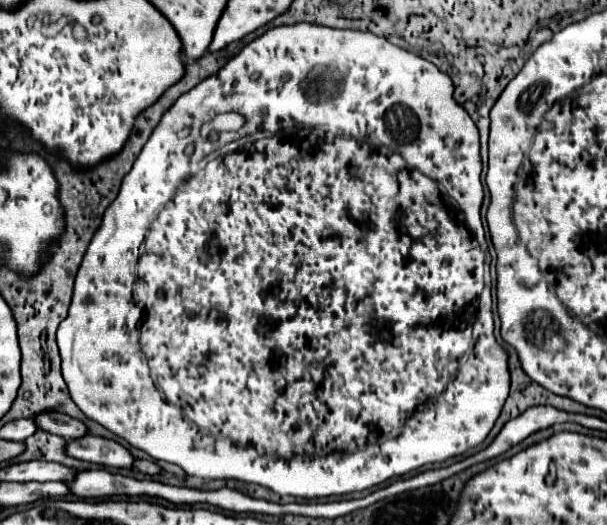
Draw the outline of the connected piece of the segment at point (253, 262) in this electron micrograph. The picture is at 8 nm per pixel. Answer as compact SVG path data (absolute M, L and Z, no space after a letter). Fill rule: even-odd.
M296 23L296 25L268 29L264 35L260 35L258 39L248 43L236 57L232 57L216 75L212 75L206 81L202 81L200 85L196 85L196 89L192 89L192 93L186 93L184 97L180 97L180 101L176 101L176 105L172 105L172 109L168 109L168 113L164 113L164 121L160 121L160 125L154 129L152 137L148 139L148 145L144 145L144 149L140 151L128 177L124 177L122 189L120 189L116 201L112 201L112 205L108 207L108 213L104 213L102 225L94 233L94 237L88 245L88 251L84 255L84 261L80 263L68 317L58 325L58 331L56 331L56 343L60 349L60 357L62 357L62 377L70 389L74 403L80 407L80 411L88 419L104 425L114 435L126 439L132 447L146 451L150 457L154 457L158 461L168 461L168 463L180 465L188 475L194 475L200 479L238 479L238 481L246 481L246 483L258 483L258 485L264 485L264 487L276 491L278 495L298 495L298 497L306 497L306 499L364 491L364 489L384 483L390 477L406 475L428 463L442 463L450 457L466 453L472 447L478 447L490 433L494 421L498 419L498 415L504 407L504 401L506 401L508 389L510 389L510 373L508 373L508 363L506 363L506 359L508 359L506 351L496 343L496 337L494 337L489 268L485 270L485 288L482 291L482 287L484 287L484 279L482 279L484 253L480 253L480 247L487 250L487 242L482 221L480 221L484 189L480 183L482 169L480 169L478 129L476 129L474 121L470 119L470 115L464 111L464 107L454 101L452 93L454 93L452 79L448 79L434 63L430 63L406 49L392 45L384 37L378 37L378 35L366 33L366 31L354 31L354 29L332 29L332 27L314 25L314 23ZM254 73L258 75L256 79L252 79ZM230 111L234 111L246 119L246 123L240 129L240 137L242 137L240 143L232 141L234 147L230 151L226 151L224 157L220 157L220 161L212 159L204 167L204 173L198 171L198 173L190 175L190 167L200 161L200 149L194 151L192 155L186 155L186 147L188 145L200 147L200 125L206 121L212 121L220 113L230 113ZM186 127L190 127L190 133L188 133L188 137L180 139L178 133ZM244 129L260 129L260 131L268 131L268 133L262 133L260 137L244 137ZM370 145L376 145L376 151L370 151Z

